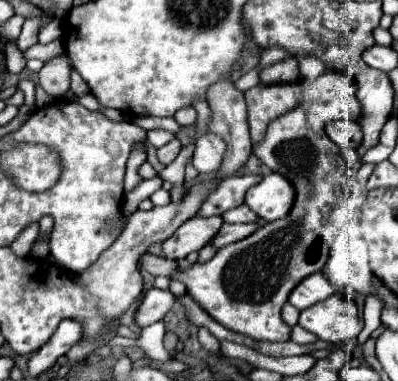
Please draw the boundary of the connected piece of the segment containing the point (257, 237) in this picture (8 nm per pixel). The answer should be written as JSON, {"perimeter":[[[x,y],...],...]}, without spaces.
{"perimeter":[[[330,70],[314,82],[304,82],[302,88],[302,102],[294,110],[272,120],[266,138],[254,150],[272,172],[286,176],[294,186],[296,198],[292,210],[280,220],[266,222],[248,238],[220,248],[206,264],[194,264],[174,274],[216,322],[254,340],[286,342],[290,338],[290,326],[284,324],[280,310],[300,280],[324,268],[334,236],[348,222],[352,212],[346,200],[348,184],[354,174],[342,158],[340,148],[326,136],[324,124],[338,118],[362,118],[362,106],[354,96],[358,88],[354,88],[350,72]]]}

